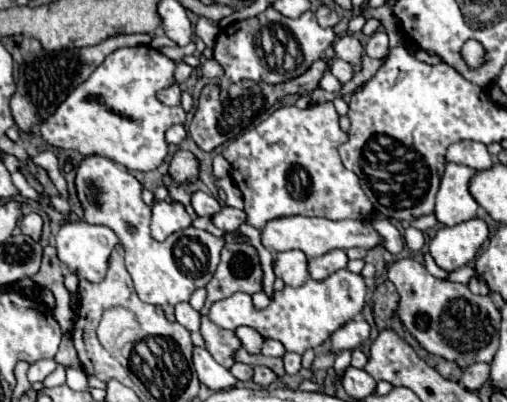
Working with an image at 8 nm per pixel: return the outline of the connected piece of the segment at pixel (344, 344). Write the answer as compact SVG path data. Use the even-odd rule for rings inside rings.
M363 318L349 320L341 328L337 328L329 338L329 352L337 354L341 350L355 350L363 340L369 338L369 324Z

